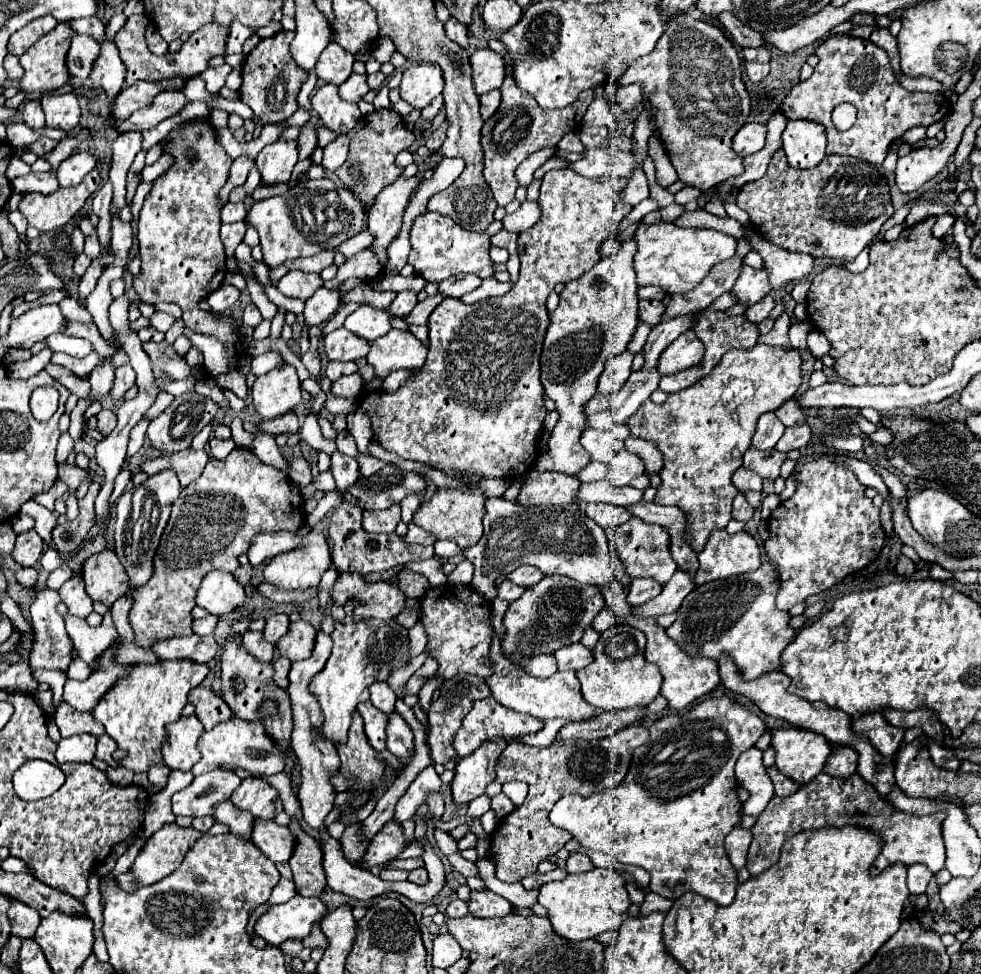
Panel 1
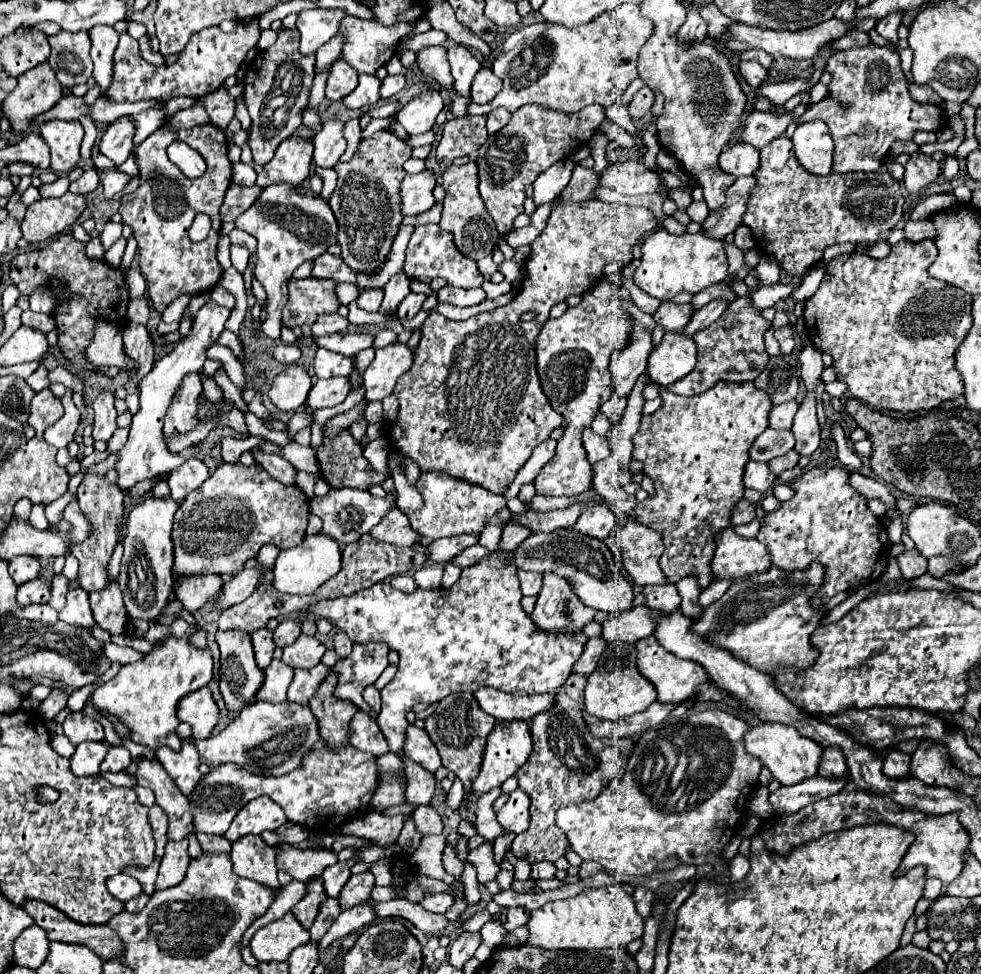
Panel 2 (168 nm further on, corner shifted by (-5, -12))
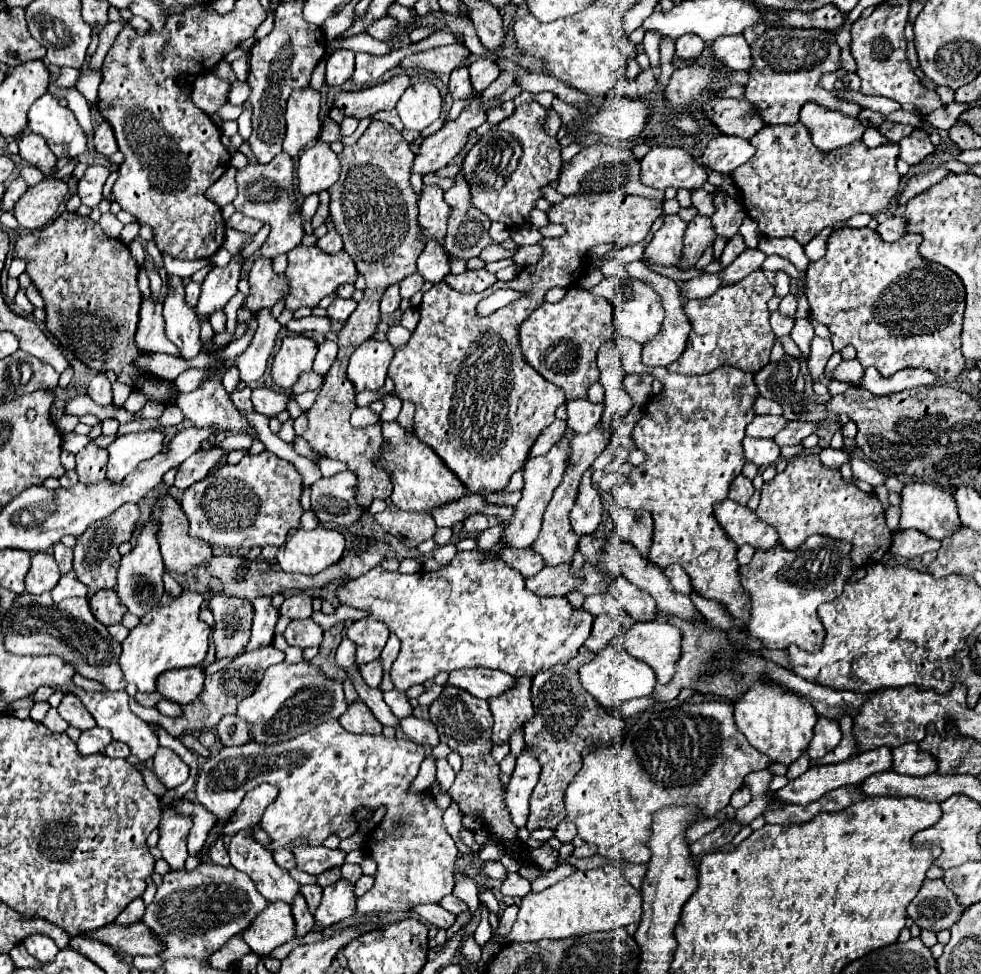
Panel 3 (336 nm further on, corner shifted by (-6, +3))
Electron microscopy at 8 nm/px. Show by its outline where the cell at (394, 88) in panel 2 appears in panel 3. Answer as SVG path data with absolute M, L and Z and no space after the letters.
M454 43L454 45L446 45L446 47L428 49L428 51L408 55L400 61L398 67L404 69L404 71L426 69L426 71L436 71L436 73L450 75L454 71L454 67L464 65L468 55L470 55L470 51L462 43Z

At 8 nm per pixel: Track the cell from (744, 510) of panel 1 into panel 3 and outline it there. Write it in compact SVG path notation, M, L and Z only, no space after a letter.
M738 475L732 485L730 485L730 493L728 493L728 499L740 503L740 505L746 505L748 499L754 495L754 487L752 487L752 481L746 479L744 475Z

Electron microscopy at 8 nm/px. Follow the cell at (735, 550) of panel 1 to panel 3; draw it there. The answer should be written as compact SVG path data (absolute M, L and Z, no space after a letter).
M726 499L714 505L714 515L736 547L752 545L754 549L772 549L778 543L778 533L744 505Z

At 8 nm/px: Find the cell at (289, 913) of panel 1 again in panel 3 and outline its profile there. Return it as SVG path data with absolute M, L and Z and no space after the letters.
M284 901L268 903L264 911L252 921L252 925L244 931L244 941L250 949L262 957L270 955L276 947L292 941L296 937L296 921L292 917L292 909Z

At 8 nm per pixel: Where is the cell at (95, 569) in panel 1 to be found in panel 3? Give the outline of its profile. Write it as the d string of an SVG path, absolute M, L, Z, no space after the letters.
M100 589L90 597L90 607L94 617L104 625L120 623L122 617L128 613L124 605L120 605L120 597L116 597L114 589Z

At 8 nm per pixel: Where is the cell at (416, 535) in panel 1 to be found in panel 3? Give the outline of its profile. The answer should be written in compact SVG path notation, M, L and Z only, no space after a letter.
M470 515L468 519L464 519L464 523L462 523L462 531L466 533L466 535L474 535L474 533L480 533L480 531L484 531L484 529L488 529L488 527L494 527L494 525L498 525L498 523L502 523L500 519L496 519L496 517L490 517L490 515Z

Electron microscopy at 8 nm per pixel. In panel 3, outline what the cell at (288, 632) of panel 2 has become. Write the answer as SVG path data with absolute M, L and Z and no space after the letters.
M304 593L300 595L292 595L288 597L282 607L280 607L280 615L294 621L294 619L308 619L312 615L312 599Z

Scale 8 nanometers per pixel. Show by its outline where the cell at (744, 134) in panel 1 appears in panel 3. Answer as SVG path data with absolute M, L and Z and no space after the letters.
M718 135L708 143L700 161L714 171L732 173L738 165L746 163L754 155L754 151L756 149L746 139L732 135Z

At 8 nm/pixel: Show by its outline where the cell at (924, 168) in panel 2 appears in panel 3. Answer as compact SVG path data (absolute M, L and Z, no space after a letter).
M914 129L908 137L904 137L900 143L900 159L906 161L908 165L918 165L922 163L928 155L932 155L936 151L936 147L932 145L930 137L926 131L922 129Z

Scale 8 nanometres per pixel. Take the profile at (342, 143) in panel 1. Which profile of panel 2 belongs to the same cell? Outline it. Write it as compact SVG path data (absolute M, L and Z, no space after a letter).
M354 118L346 122L343 134L348 144L345 154L341 156L341 162L347 162L347 160L351 160L351 156L356 152L361 139L360 118Z

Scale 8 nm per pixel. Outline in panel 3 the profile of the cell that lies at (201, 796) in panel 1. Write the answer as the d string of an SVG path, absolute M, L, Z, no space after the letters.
M326 721L316 729L294 737L292 741L278 743L274 747L248 743L238 747L220 749L214 757L208 757L198 775L196 783L196 799L204 805L204 801L214 801L220 797L232 797L232 791L248 791L248 787L256 787L260 783L276 785L278 797L268 807L260 825L270 835L272 843L266 847L270 851L278 847L294 847L292 841L300 835L308 837L308 845L320 845L330 833L338 833L341 837L350 837L356 831L356 823L352 821L352 813L356 807L366 805L376 809L378 805L386 805L388 813L382 823L372 831L368 839L368 853L378 861L378 871L374 875L374 887L358 897L356 913L390 913L390 911L408 911L414 903L438 903L444 895L452 893L454 887L454 863L456 863L456 845L454 839L446 833L442 823L442 811L436 807L434 797L428 793L408 795L408 785L418 775L418 767L424 761L422 745L416 745L408 739L386 739L384 735L354 735L348 733L340 721Z

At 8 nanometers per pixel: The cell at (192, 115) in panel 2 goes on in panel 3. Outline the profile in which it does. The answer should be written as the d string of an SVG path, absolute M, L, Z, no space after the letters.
M214 73L198 75L192 83L192 101L204 113L214 115L226 103L228 89L230 89L230 83L216 77Z

